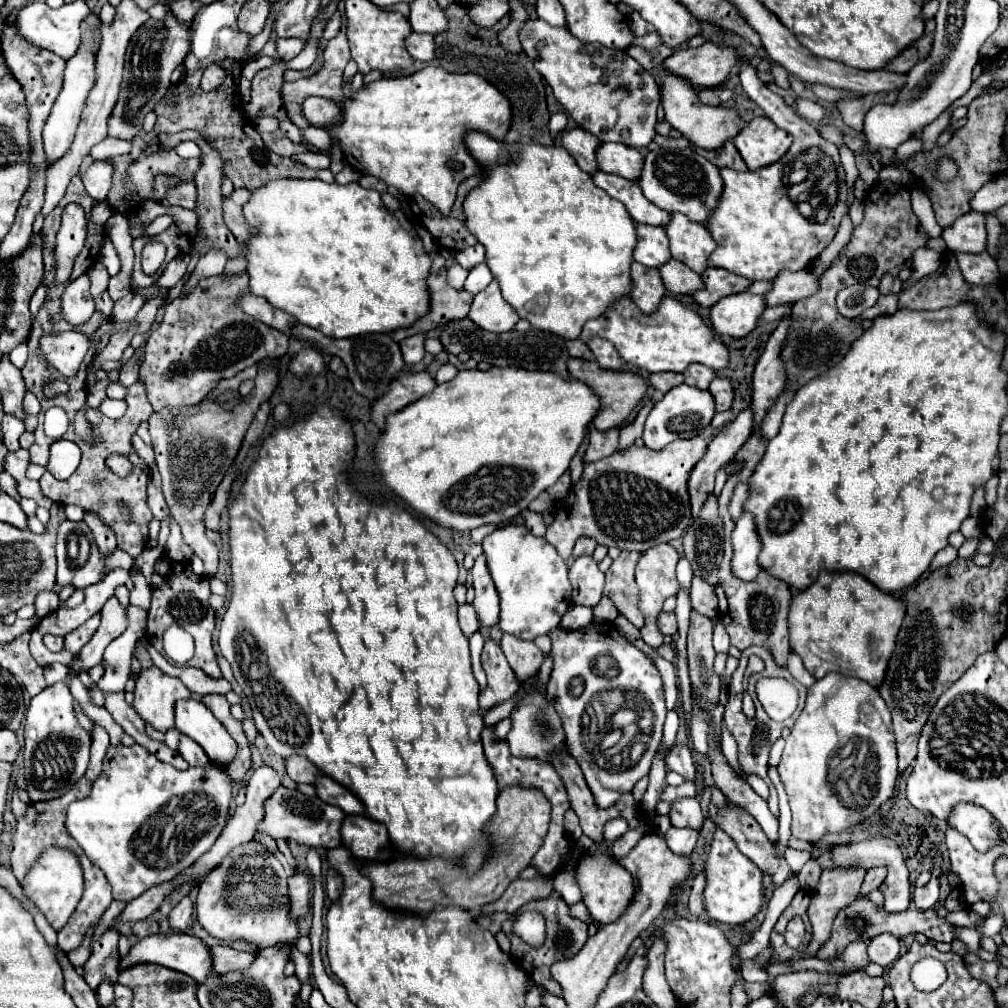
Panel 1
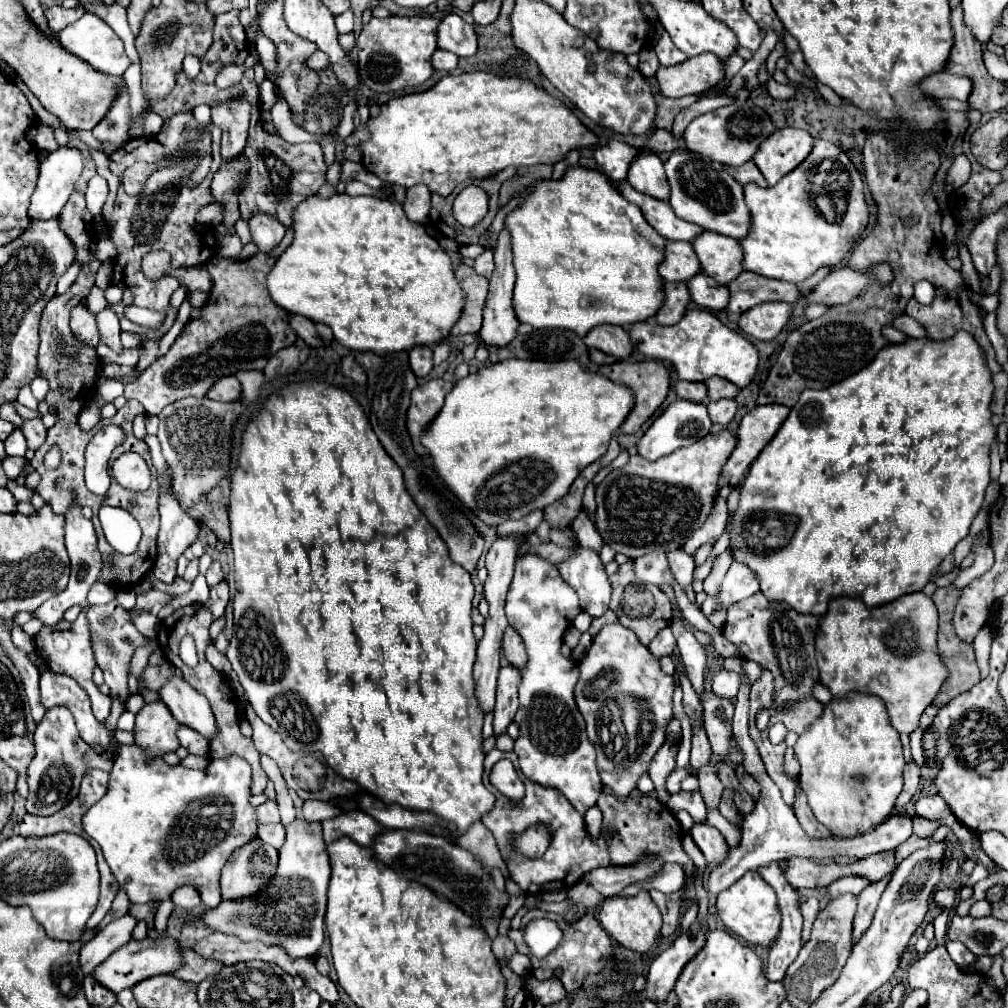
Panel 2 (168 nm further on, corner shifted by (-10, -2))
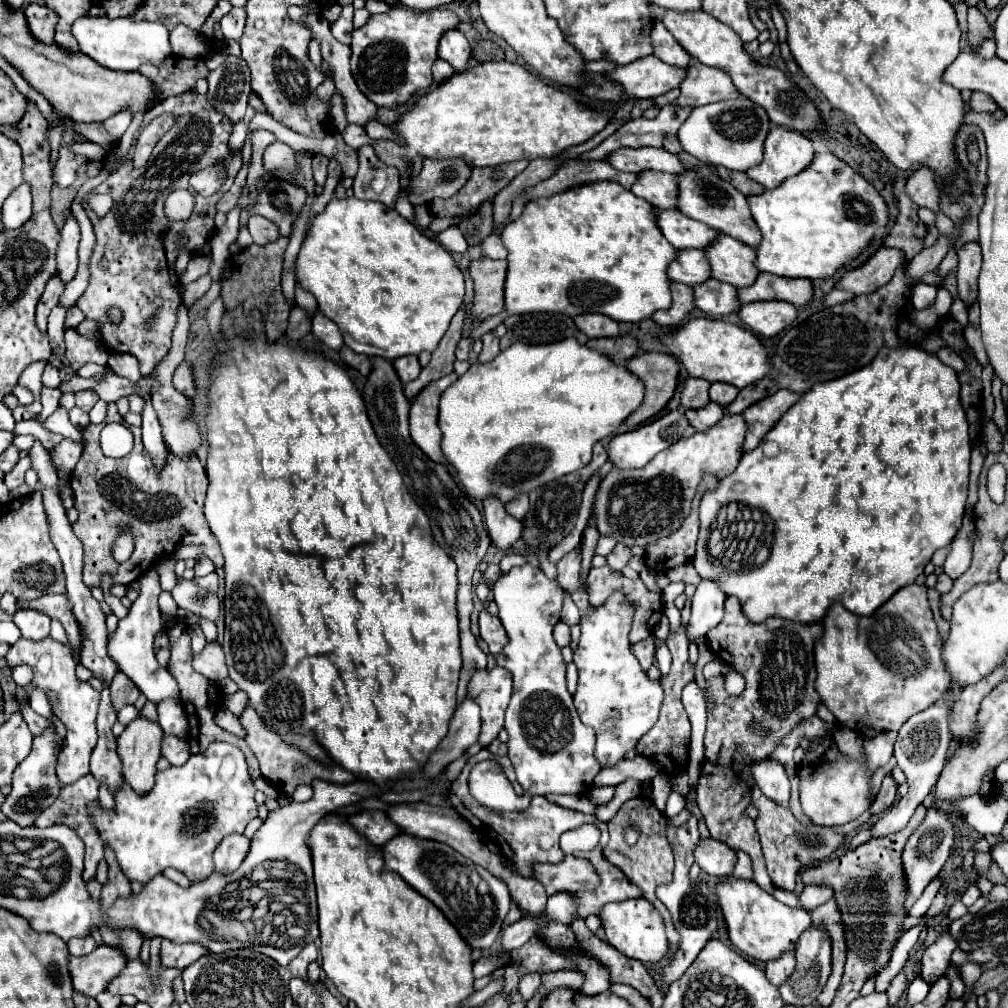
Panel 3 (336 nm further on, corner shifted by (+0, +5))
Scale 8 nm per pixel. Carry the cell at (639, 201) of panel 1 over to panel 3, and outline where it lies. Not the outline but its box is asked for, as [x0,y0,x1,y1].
[653,206,717,248]

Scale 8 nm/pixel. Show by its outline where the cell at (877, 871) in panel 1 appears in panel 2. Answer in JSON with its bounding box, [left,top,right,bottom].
[853,877,889,943]

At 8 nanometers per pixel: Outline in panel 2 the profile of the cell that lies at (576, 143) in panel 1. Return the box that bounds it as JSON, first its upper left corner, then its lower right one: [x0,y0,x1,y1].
[593,141,639,181]

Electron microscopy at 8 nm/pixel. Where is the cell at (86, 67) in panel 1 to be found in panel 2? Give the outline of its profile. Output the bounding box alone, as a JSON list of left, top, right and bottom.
[29,147,83,219]

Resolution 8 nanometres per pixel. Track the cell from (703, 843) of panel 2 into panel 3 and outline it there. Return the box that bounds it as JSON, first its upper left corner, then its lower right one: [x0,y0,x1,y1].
[695,838,735,876]

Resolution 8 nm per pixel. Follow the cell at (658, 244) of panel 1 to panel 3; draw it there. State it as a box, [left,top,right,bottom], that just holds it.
[667,248,709,286]

